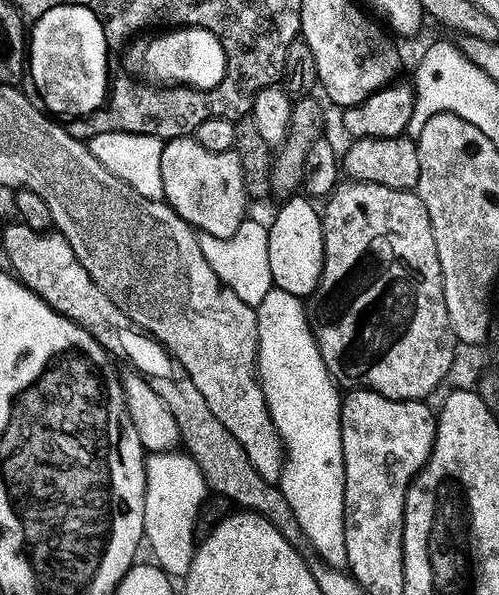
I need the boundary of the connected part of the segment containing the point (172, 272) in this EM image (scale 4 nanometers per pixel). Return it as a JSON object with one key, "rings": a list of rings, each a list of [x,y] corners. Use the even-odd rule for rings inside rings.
{"rings":[[[50,127],[50,143],[66,143],[66,147],[70,147],[70,163],[26,163],[26,167],[22,167],[22,171],[30,171],[30,175],[22,175],[22,179],[26,179],[26,183],[30,183],[30,191],[40,193],[40,197],[44,197],[44,201],[52,213],[53,226],[59,235],[66,238],[68,245],[72,245],[72,253],[76,253],[80,265],[84,265],[84,269],[88,269],[88,273],[96,281],[96,285],[100,285],[104,289],[104,293],[108,293],[108,297],[112,297],[112,301],[116,301],[116,305],[120,305],[120,309],[124,309],[124,313],[128,313],[128,317],[132,317],[132,321],[138,328],[149,331],[155,339],[159,339],[178,358],[180,365],[184,365],[184,369],[188,369],[188,377],[192,377],[192,381],[196,381],[196,389],[200,389],[200,393],[204,393],[204,401],[208,401],[212,413],[216,413],[216,417],[220,417],[220,422],[224,424],[224,429],[228,429],[228,433],[232,433],[232,437],[236,437],[236,441],[240,441],[244,453],[248,453],[248,461],[252,461],[252,465],[256,465],[256,473],[260,473],[260,477],[264,477],[264,481],[277,484],[282,478],[284,448],[282,438],[279,437],[277,429],[274,428],[274,422],[270,420],[268,405],[264,399],[262,385],[258,378],[257,310],[249,307],[244,301],[240,301],[238,294],[231,287],[222,283],[220,277],[216,277],[212,265],[208,265],[208,261],[200,247],[199,232],[195,231],[189,223],[183,221],[170,208],[169,203],[162,199],[149,199],[140,193],[136,193],[136,189],[132,189],[132,185],[128,185],[120,177],[113,175],[91,153],[89,146],[83,140],[66,139],[66,135],[62,135],[65,129],[66,127],[63,127],[61,131],[54,131],[54,127]]]}

